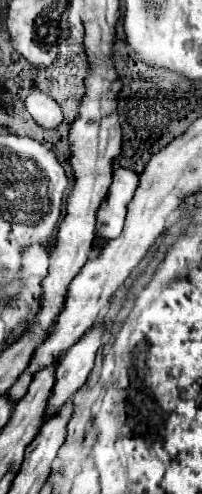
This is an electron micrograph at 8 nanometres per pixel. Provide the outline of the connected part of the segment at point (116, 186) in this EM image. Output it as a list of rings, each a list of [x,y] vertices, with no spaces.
[[[116,168],[114,178],[110,184],[110,192],[106,194],[106,200],[100,204],[98,218],[96,218],[96,230],[106,238],[112,240],[122,232],[124,216],[128,210],[128,204],[138,188],[140,176],[130,168]]]

